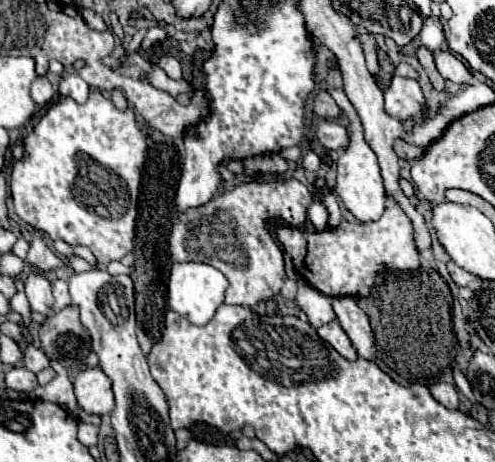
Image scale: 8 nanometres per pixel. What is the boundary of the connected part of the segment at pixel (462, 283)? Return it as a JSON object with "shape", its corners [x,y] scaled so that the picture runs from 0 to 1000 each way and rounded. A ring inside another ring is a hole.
{"shape":[[[907,565],[907,569],[903,569],[903,582],[907,582],[907,591],[911,591],[911,604],[915,604],[927,621],[943,621],[943,617],[960,604],[952,591],[943,591],[939,582],[923,578],[915,565]]]}

